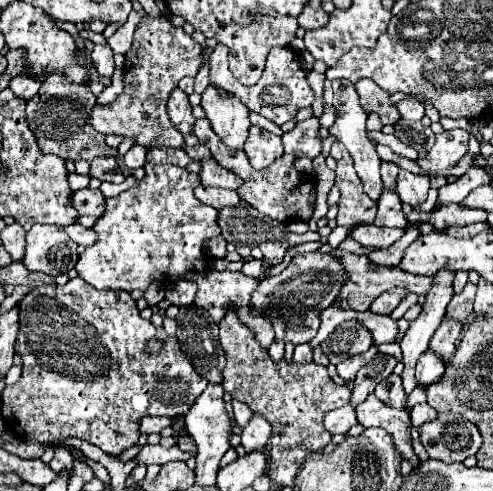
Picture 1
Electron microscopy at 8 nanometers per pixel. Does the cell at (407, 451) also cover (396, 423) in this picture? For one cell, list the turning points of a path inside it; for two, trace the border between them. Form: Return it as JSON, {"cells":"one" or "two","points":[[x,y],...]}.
{"cells":"one","points":[[402,436]]}

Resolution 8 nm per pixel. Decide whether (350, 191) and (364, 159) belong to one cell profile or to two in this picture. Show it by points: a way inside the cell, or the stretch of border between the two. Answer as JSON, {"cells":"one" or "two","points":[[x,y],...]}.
{"cells":"two","points":[[336,140],[339,140],[351,154],[355,171],[363,182],[365,193],[373,201],[378,202]]}

